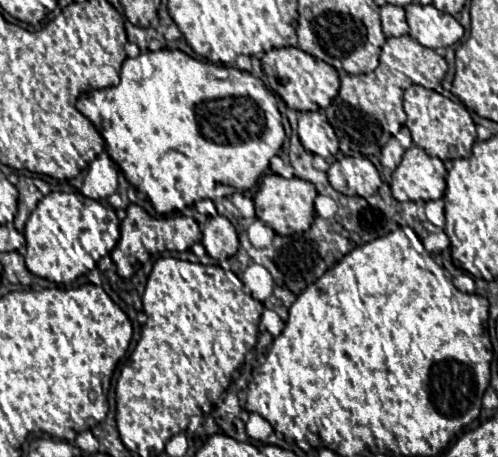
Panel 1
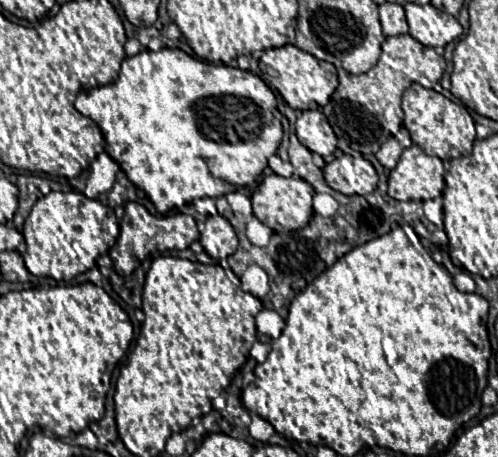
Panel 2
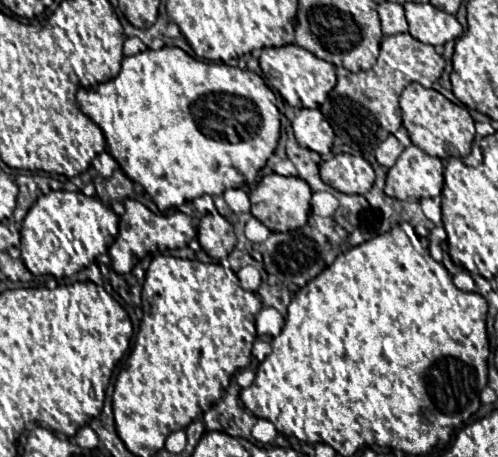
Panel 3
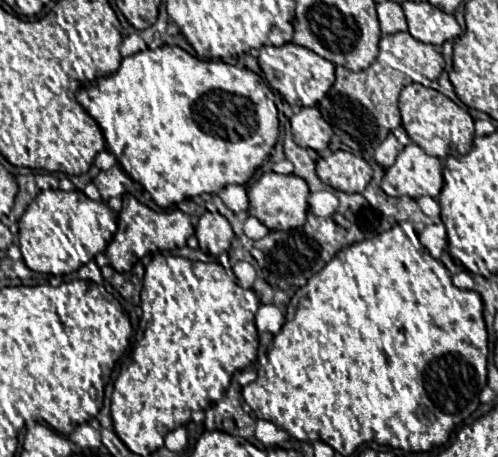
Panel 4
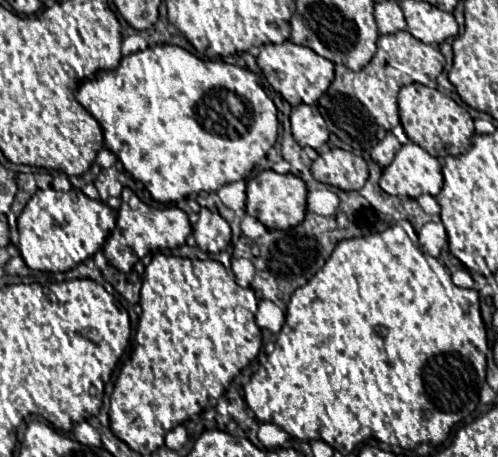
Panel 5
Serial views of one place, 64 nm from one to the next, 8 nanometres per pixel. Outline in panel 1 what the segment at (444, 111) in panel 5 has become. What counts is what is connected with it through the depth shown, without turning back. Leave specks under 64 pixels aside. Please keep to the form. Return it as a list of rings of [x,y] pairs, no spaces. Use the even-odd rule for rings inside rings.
[[[410,86],[404,92],[404,112],[408,116],[406,126],[412,132],[414,144],[426,150],[430,156],[438,156],[440,160],[456,160],[470,156],[472,144],[476,142],[476,126],[464,104],[452,102],[450,98],[428,88]]]

